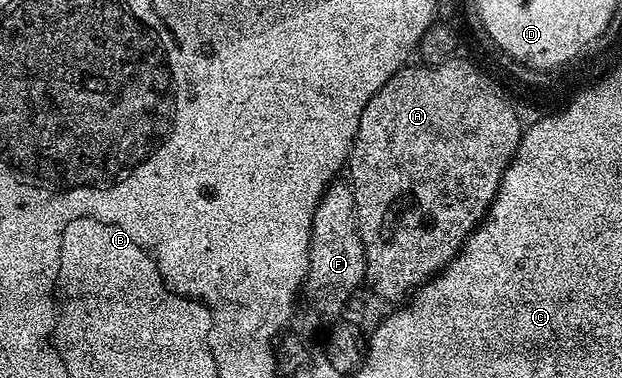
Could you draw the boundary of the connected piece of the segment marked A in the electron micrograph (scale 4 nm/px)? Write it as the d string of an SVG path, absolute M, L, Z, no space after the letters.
M448 65L448 69L438 70L437 73L431 73L427 69L421 71L419 75L404 73L401 78L385 88L384 93L381 93L372 105L365 105L359 119L357 136L353 138L353 147L347 153L347 170L349 169L347 181L353 190L355 224L365 245L368 245L370 280L381 293L390 297L404 292L409 285L415 287L415 283L421 280L421 277L441 271L457 256L469 234L481 224L481 220L489 212L489 205L501 183L501 176L507 169L504 164L505 156L511 151L511 144L515 143L522 127L522 118L510 112L509 108L494 96L494 90L487 85L486 80L473 73L469 65Z

